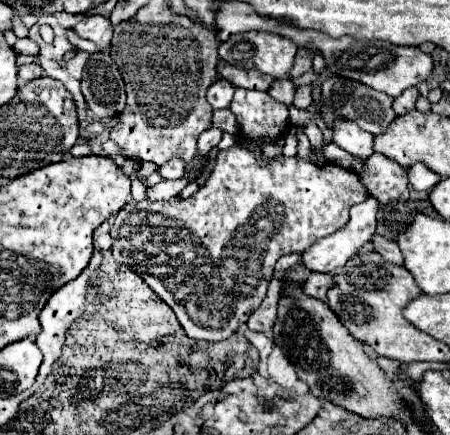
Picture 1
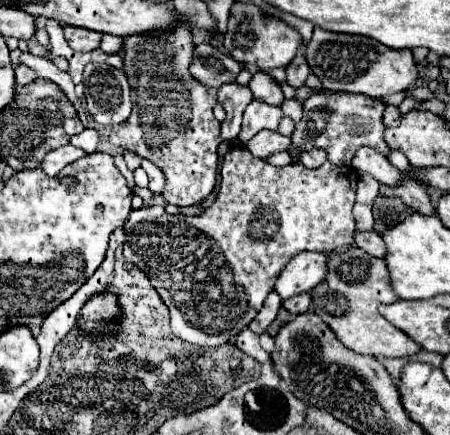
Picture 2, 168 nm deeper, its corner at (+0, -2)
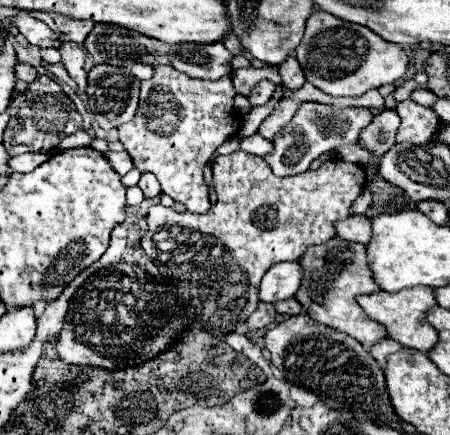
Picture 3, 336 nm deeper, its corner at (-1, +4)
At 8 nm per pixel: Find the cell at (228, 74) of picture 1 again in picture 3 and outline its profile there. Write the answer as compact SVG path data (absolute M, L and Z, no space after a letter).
M96 24L90 36L86 38L84 48L92 54L94 64L114 64L114 66L128 66L130 62L142 64L172 64L176 70L188 74L190 78L200 80L220 80L232 74L232 54L224 48L222 42L214 44L166 44L154 40L150 36L142 36L138 32L130 32L126 28L118 28L114 24Z

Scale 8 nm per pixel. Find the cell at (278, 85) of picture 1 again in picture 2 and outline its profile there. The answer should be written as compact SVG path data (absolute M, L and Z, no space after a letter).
M259 72L259 74L253 76L249 88L251 88L251 92L253 92L253 98L255 98L255 100L261 100L261 102L265 102L265 104L279 106L279 104L285 100L279 84L277 84L271 76L267 76L267 74L263 74L263 72Z

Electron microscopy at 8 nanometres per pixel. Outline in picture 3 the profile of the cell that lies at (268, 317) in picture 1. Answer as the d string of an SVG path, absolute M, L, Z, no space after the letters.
M260 302L258 308L256 308L256 312L246 320L246 324L248 324L250 330L258 330L258 328L264 328L264 326L272 324L274 318L276 318L276 308L274 308L274 304Z

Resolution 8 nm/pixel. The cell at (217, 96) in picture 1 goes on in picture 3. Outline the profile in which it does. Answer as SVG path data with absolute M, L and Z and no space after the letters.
M268 66L268 68L238 68L232 74L232 84L236 88L236 94L242 96L250 96L252 88L260 82L260 80L272 80L274 84L280 84L280 76L278 76L278 68Z

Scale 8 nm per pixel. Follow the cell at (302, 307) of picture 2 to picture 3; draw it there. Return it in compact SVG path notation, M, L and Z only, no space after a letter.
M296 298L276 302L274 306L276 306L276 312L280 312L280 314L288 314L288 316L294 316L294 314L300 314L300 312L302 312L302 304L300 304Z

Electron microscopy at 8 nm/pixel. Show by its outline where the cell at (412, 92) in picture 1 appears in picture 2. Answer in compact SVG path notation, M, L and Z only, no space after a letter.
M387 106L383 112L383 126L391 128L391 126L399 126L399 122L401 122L401 116L397 106Z

